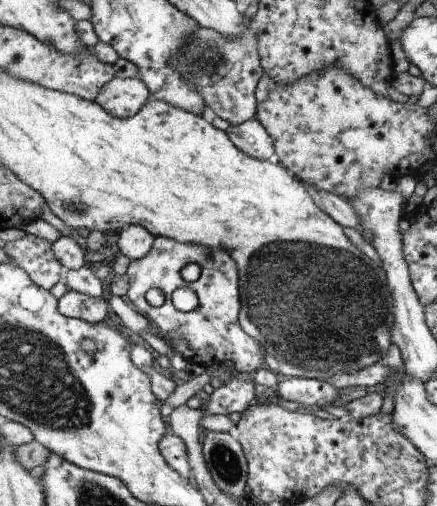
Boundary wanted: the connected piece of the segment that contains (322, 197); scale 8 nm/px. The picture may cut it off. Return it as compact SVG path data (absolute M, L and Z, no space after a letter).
M305 183L305 185L316 205L319 205L320 209L331 215L337 222L340 222L340 225L364 232L361 229L360 218L348 199L329 191L319 190L310 184Z

